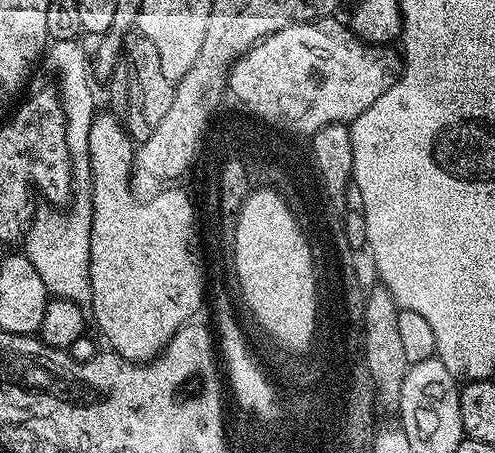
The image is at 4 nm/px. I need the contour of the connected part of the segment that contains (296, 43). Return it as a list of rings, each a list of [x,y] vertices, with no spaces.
[[[328,16],[304,24],[293,24],[264,38],[234,62],[227,80],[234,83],[240,97],[248,101],[247,107],[258,111],[258,121],[271,130],[276,129],[280,133],[287,129],[310,131],[322,123],[326,124],[326,121],[351,124],[397,83],[403,64],[397,48],[370,45],[355,36],[345,22],[340,23],[336,17]]]

